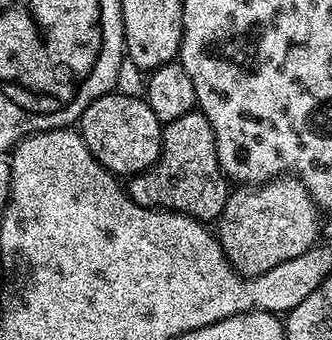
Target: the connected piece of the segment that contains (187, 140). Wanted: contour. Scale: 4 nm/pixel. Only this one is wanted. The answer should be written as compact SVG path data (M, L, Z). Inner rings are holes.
M196 108L180 116L180 120L165 123L160 156L148 169L133 175L129 182L130 199L144 208L175 210L207 224L220 217L228 197L228 179L220 166L212 124L208 124L201 110Z

